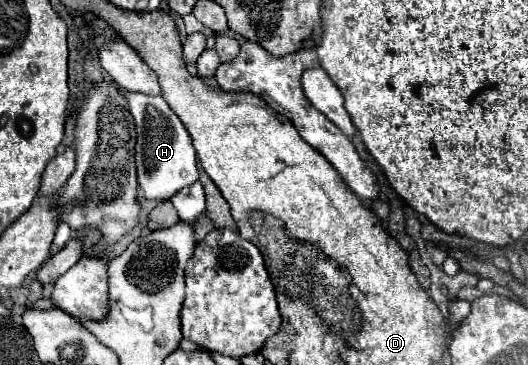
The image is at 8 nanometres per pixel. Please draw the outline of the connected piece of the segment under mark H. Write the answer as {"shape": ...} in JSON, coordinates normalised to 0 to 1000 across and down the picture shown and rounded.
{"shape":[[[229,238],[222,244],[241,271],[244,304],[256,326],[256,359],[259,359],[256,447],[259,447],[263,512],[278,545],[316,551],[343,512],[358,512],[358,501],[369,501],[377,485],[373,425],[362,397],[362,370],[354,364],[343,326],[328,310],[328,299],[316,288],[316,277],[305,260],[286,266],[271,255],[248,255]]]}

